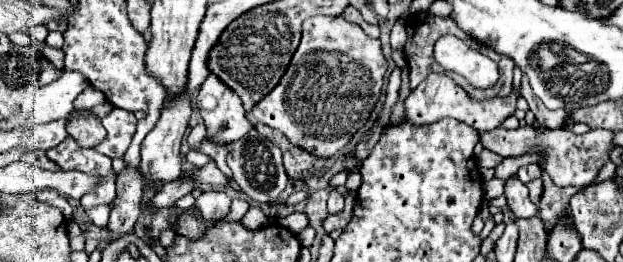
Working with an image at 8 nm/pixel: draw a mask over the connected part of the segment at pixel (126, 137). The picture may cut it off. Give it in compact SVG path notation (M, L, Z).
M114 108L106 118L102 118L102 126L108 134L106 140L100 146L96 146L96 150L110 158L124 156L136 132L136 116L128 110Z

